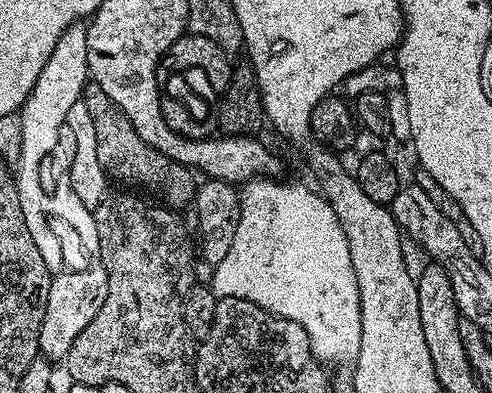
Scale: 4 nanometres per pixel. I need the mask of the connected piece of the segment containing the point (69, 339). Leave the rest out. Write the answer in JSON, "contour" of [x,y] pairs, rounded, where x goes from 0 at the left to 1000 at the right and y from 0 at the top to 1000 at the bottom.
{"contour":[[[203,674],[171,679],[167,690],[126,690],[100,715],[96,786],[87,796],[87,827],[79,837],[77,896],[102,919],[130,916],[132,901],[152,878],[152,858],[185,827],[185,807],[201,796],[217,756],[217,695]]]}

